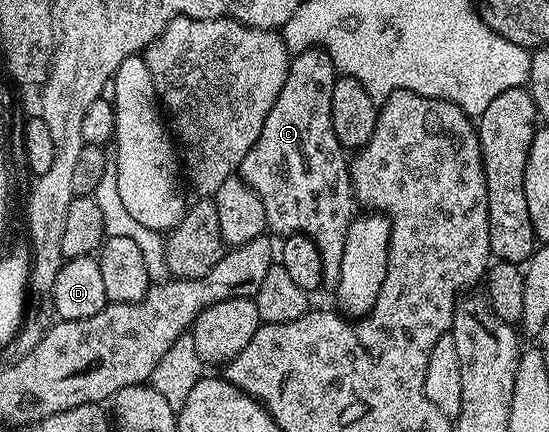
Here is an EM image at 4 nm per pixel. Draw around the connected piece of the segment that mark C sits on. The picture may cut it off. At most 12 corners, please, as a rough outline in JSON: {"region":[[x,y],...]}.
{"region":[[336,65],[288,75],[238,171],[273,235],[308,234],[335,288],[354,217]]}

